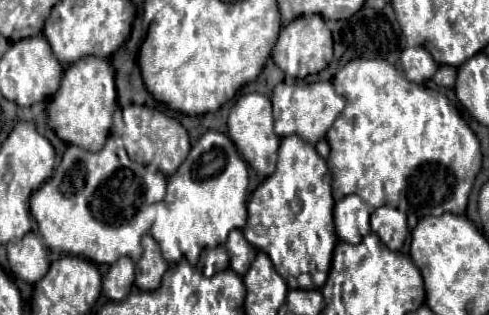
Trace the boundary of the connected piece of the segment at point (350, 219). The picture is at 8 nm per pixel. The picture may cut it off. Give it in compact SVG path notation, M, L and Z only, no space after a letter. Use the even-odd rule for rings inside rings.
M348 195L340 199L334 207L334 223L336 235L346 243L360 243L368 227L368 205L358 195Z

